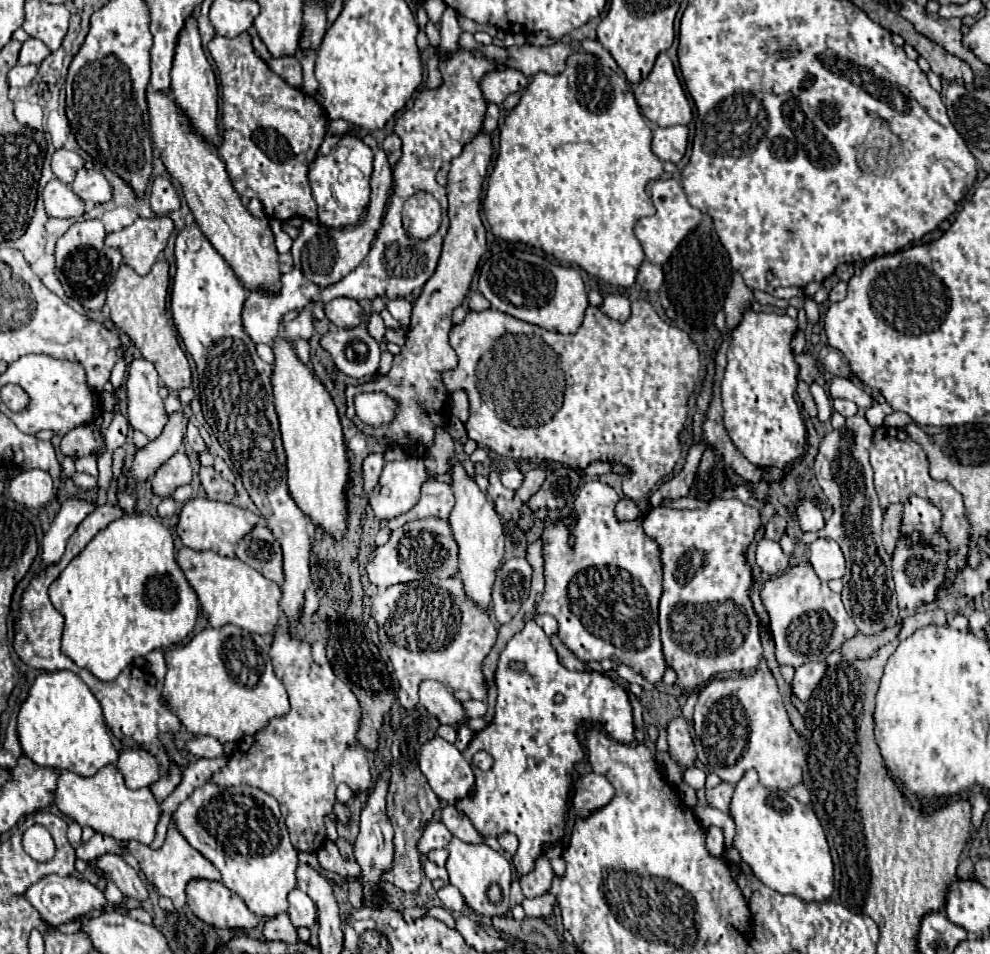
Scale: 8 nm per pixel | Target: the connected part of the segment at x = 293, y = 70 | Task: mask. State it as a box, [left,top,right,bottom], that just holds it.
[268,55,302,89]

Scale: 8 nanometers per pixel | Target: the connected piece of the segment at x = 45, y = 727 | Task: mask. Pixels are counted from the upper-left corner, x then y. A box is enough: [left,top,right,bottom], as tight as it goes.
[18,671,118,777]

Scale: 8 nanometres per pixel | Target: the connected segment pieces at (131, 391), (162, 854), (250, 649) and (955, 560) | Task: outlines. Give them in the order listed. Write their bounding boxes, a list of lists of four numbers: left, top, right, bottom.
[[124,359,168,441],[124,823,220,909],[164,625,290,743],[870,427,972,575]]

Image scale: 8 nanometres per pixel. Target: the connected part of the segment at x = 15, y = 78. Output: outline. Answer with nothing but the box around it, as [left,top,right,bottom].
[8,65,38,87]

